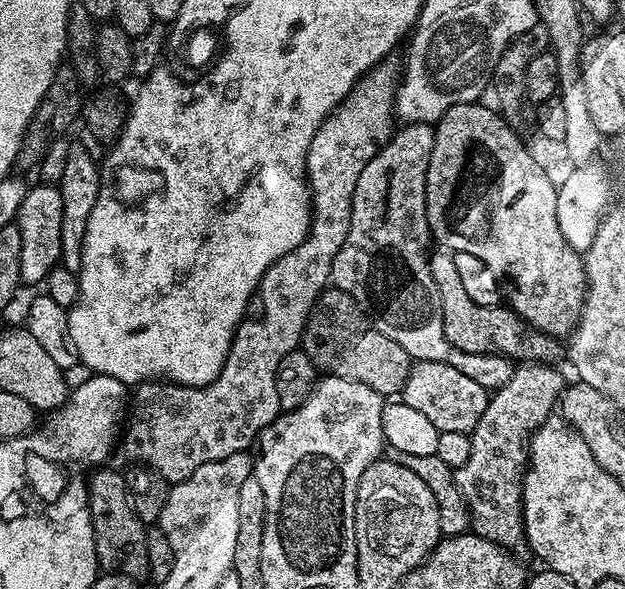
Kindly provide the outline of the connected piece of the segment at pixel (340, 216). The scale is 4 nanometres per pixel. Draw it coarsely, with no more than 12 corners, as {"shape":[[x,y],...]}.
{"shape":[[376,64],[313,134],[311,231],[257,289],[221,374],[134,389],[121,440],[174,486],[279,417],[401,79]]}

